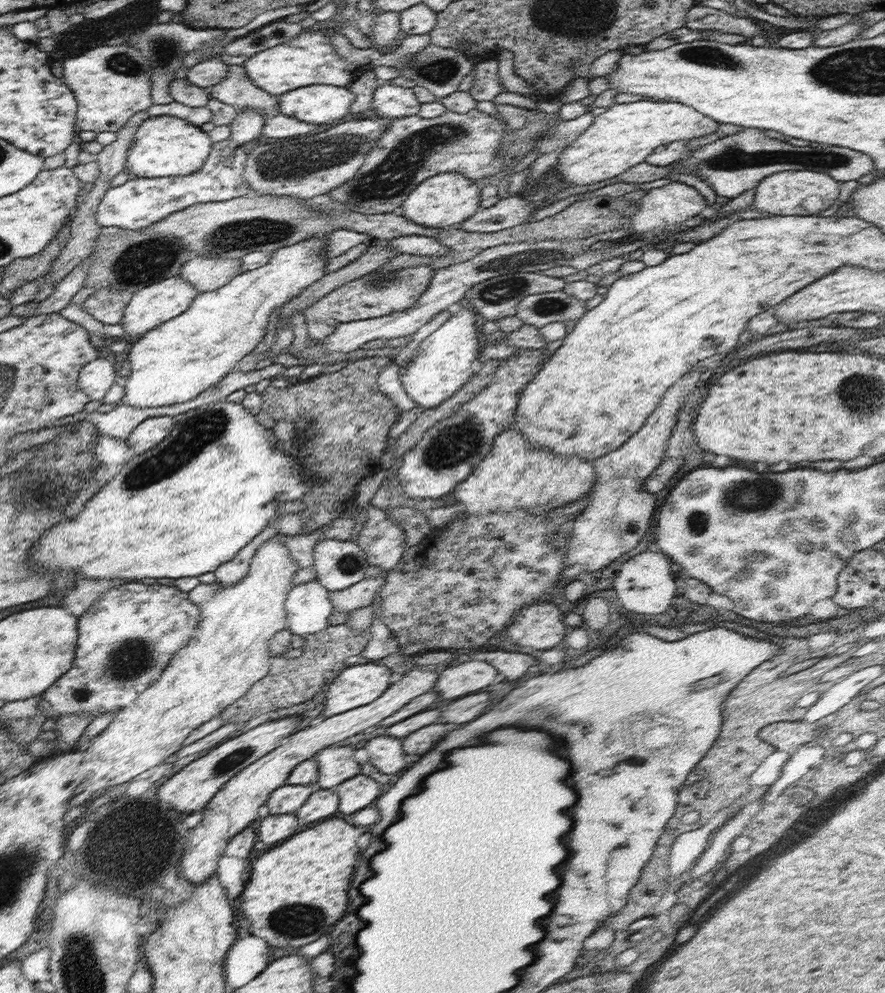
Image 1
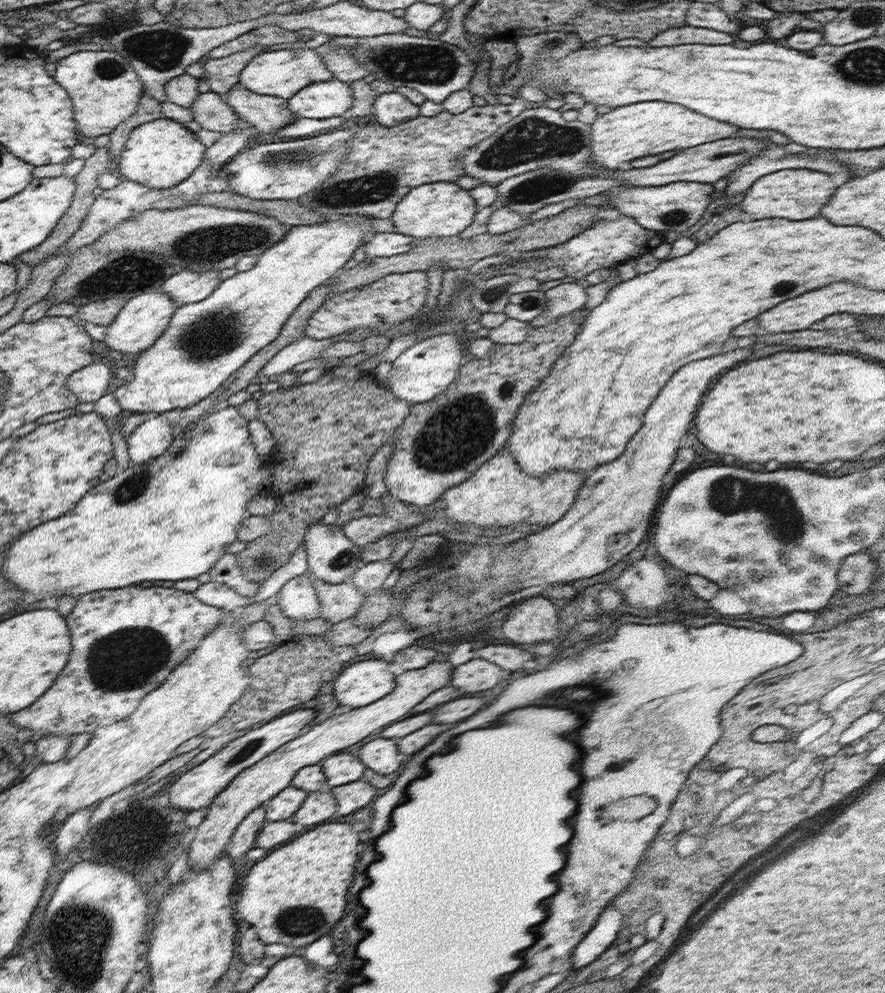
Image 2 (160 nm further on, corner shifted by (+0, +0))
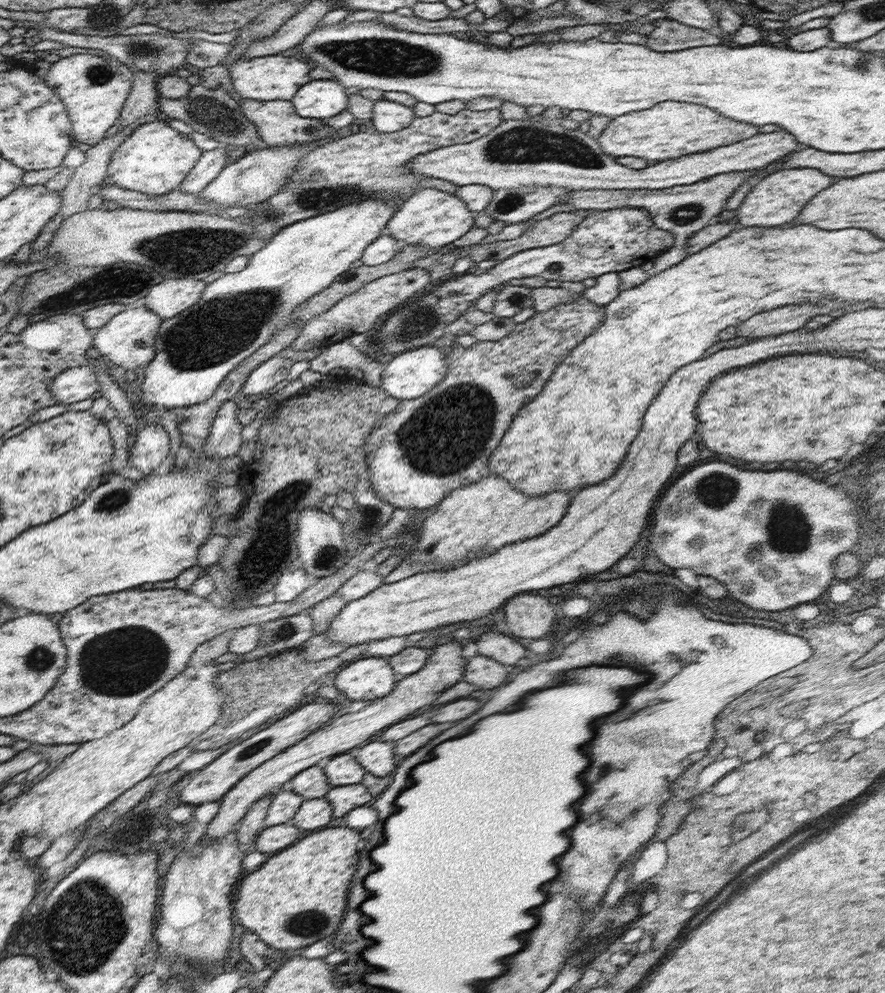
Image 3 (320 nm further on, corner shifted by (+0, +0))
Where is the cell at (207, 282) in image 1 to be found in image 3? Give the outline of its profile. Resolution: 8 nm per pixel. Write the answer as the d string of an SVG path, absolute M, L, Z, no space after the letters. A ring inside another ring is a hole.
M193 278L164 279L149 288L143 301L162 321L168 320L198 302L206 285Z

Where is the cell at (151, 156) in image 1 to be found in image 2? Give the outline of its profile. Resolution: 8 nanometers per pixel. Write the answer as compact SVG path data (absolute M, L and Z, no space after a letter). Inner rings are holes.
M161 117L132 130L117 160L116 171L124 179L149 188L172 188L186 180L200 166L205 150L197 133L182 123Z

